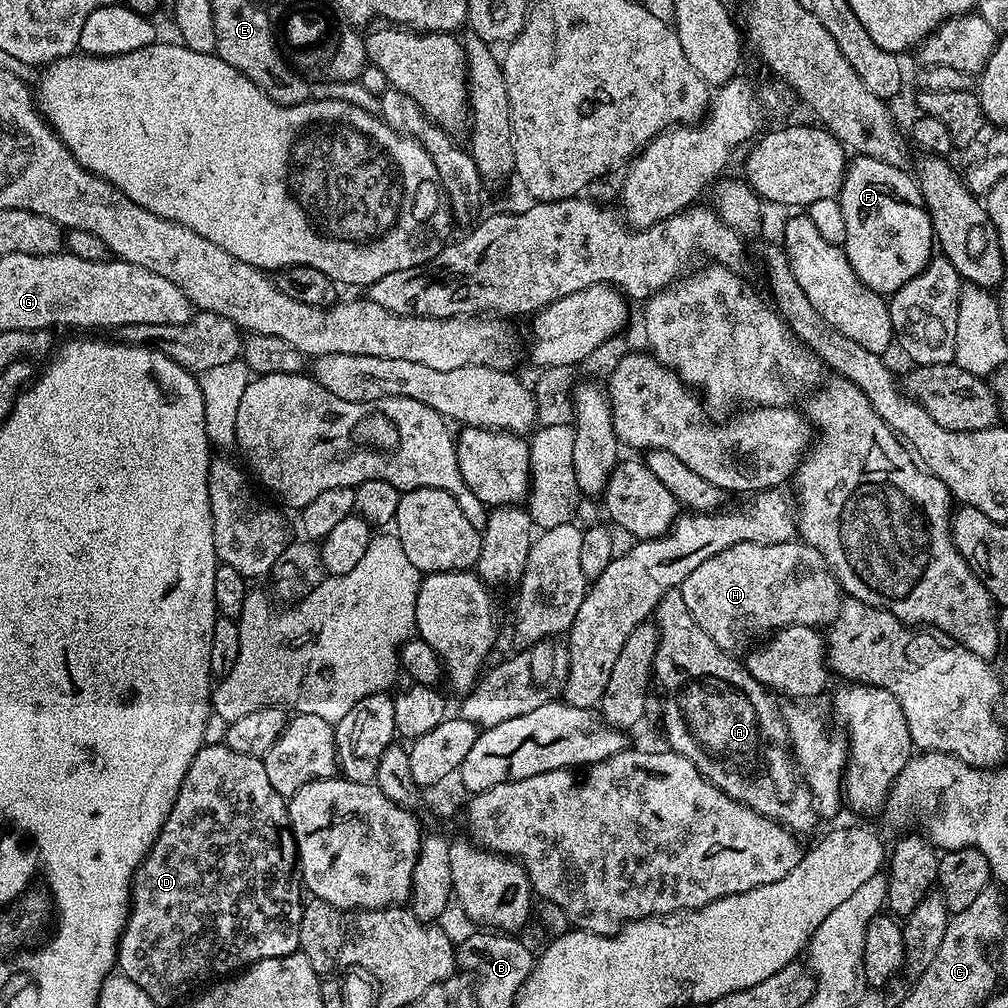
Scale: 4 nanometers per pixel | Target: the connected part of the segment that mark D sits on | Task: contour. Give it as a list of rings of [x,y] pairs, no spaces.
[[[223,742],[205,743],[204,747],[198,750],[198,754],[194,754],[172,802],[172,808],[169,809],[168,816],[160,827],[160,833],[152,843],[152,849],[144,855],[143,862],[136,869],[136,875],[132,877],[130,907],[126,913],[124,928],[120,931],[120,943],[116,945],[119,971],[126,978],[130,978],[130,982],[142,986],[142,990],[146,990],[146,994],[150,994],[150,998],[154,998],[158,1006],[164,1006],[174,1003],[176,995],[187,984],[192,984],[203,976],[212,976],[215,972],[232,974],[256,964],[259,960],[289,956],[300,947],[300,919],[304,909],[300,892],[302,893],[302,884],[298,879],[296,839],[292,836],[292,827],[288,824],[288,801],[285,796],[278,794],[278,790],[274,790],[274,786],[270,786],[270,777],[266,774],[263,759],[242,754],[238,750],[230,750]]]

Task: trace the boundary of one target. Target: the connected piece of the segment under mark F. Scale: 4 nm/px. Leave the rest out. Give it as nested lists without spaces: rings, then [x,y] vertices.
[[[856,156],[855,159],[847,165],[844,173],[844,184],[840,187],[838,199],[842,206],[842,218],[846,218],[846,242],[842,246],[844,253],[848,255],[850,266],[854,270],[854,274],[858,274],[858,278],[862,278],[862,282],[866,286],[870,286],[870,290],[881,294],[891,294],[897,292],[902,286],[906,286],[906,282],[910,278],[914,278],[914,274],[921,272],[928,261],[934,255],[934,237],[932,235],[932,220],[928,217],[928,210],[924,207],[924,199],[920,197],[920,187],[916,185],[915,179],[905,169],[895,168],[886,162],[878,162],[878,158],[870,158],[869,156]]]

